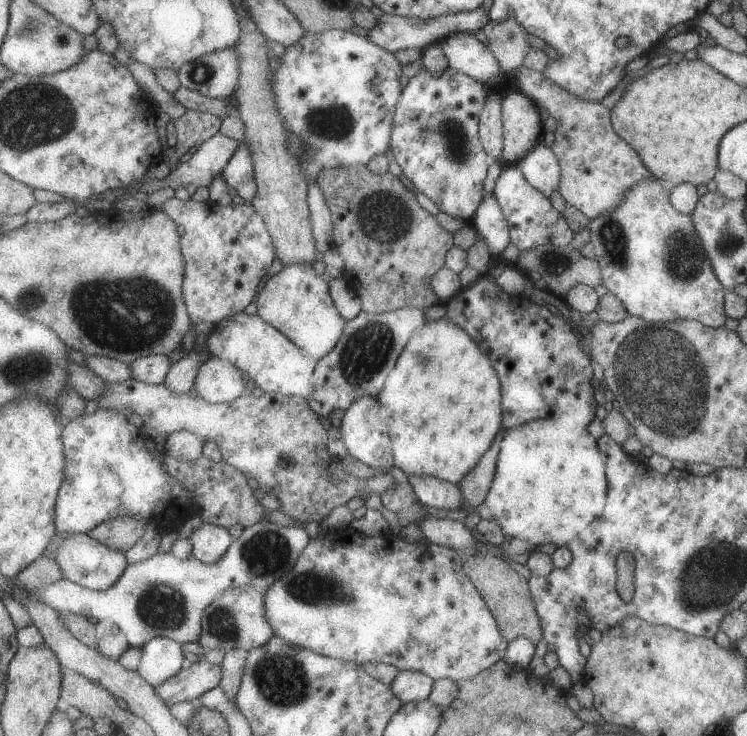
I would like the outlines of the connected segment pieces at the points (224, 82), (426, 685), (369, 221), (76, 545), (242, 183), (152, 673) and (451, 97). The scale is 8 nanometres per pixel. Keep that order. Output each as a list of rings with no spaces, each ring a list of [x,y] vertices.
[[[225,49],[205,54],[178,70],[182,86],[214,99],[236,94],[241,78],[241,58],[237,50]]]
[[[405,670],[398,674],[397,678],[391,682],[391,686],[393,694],[396,694],[401,702],[407,704],[408,702],[427,700],[431,696],[435,681],[428,674]]]
[[[353,165],[346,166],[343,168],[332,168],[329,170],[324,170],[318,177],[319,184],[321,185],[321,190],[325,194],[325,198],[329,208],[332,210],[334,218],[334,238],[335,238],[335,248],[339,249],[341,256],[344,256],[346,262],[346,275],[351,282],[354,283],[354,287],[360,297],[362,298],[362,306],[365,312],[371,314],[383,314],[387,312],[393,312],[405,307],[413,307],[416,309],[426,310],[429,306],[444,304],[437,292],[433,290],[433,277],[440,272],[446,266],[446,257],[449,254],[449,250],[453,248],[453,234],[449,232],[446,228],[441,226],[437,216],[429,214],[417,200],[415,192],[407,190],[405,184],[397,178],[391,171],[385,174],[377,174],[373,172],[368,166],[365,165]]]
[[[73,533],[58,545],[55,553],[65,579],[98,591],[115,586],[130,565],[128,555],[123,550],[115,550],[88,533]]]
[[[241,141],[237,152],[229,161],[222,174],[229,184],[244,200],[252,201],[257,196],[256,160],[253,158],[249,142]]]
[[[155,637],[142,646],[142,656],[137,671],[147,682],[155,687],[169,678],[173,678],[177,672],[181,671],[188,664],[183,646],[180,642],[170,639],[169,637]]]
[[[449,67],[443,74],[436,75],[423,70],[409,80],[397,107],[391,151],[396,161],[404,170],[404,176],[432,200],[441,213],[461,218],[470,223],[473,212],[481,200],[481,182],[485,178],[485,150],[480,140],[479,120],[487,100],[487,89],[477,79],[463,74],[460,70]]]

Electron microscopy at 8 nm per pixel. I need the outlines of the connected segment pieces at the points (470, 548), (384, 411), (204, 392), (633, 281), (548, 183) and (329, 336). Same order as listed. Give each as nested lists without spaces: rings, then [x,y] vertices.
[[[428,515],[418,523],[424,538],[435,544],[459,551],[463,558],[469,559],[479,551],[475,548],[473,532],[464,522],[451,518],[435,518]]]
[[[444,316],[425,323],[425,326],[413,333],[388,380],[385,390],[381,391],[377,399],[381,404],[381,417],[393,440],[395,465],[409,476],[435,476],[456,485],[462,484],[496,435],[502,433],[502,387],[492,360],[481,350],[473,336]]]
[[[213,356],[201,366],[195,388],[201,398],[213,404],[233,402],[245,392],[240,367],[227,359]]]
[[[645,178],[633,186],[629,186],[629,190],[625,190],[625,196],[621,198],[619,206],[615,210],[605,210],[601,214],[597,214],[595,218],[591,218],[587,222],[587,228],[590,234],[590,241],[593,250],[593,259],[597,261],[599,272],[601,273],[601,285],[605,286],[607,293],[613,294],[628,315],[646,320],[647,322],[669,322],[671,320],[697,320],[699,324],[706,327],[721,328],[725,322],[724,311],[724,286],[721,286],[719,280],[715,276],[711,264],[702,250],[701,242],[697,238],[697,232],[693,228],[693,222],[689,214],[681,214],[671,206],[669,202],[669,185],[660,179]]]
[[[543,142],[537,143],[531,152],[528,152],[515,164],[521,174],[536,189],[549,198],[558,190],[560,166],[553,151]]]
[[[289,264],[273,275],[258,294],[257,313],[281,330],[297,346],[320,361],[337,346],[347,319],[337,310],[327,275],[317,274],[310,264]]]

